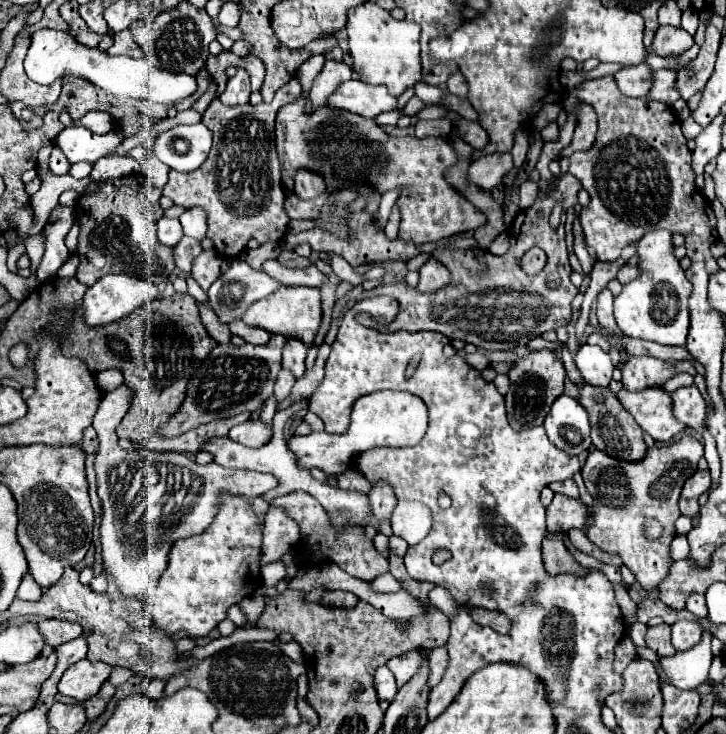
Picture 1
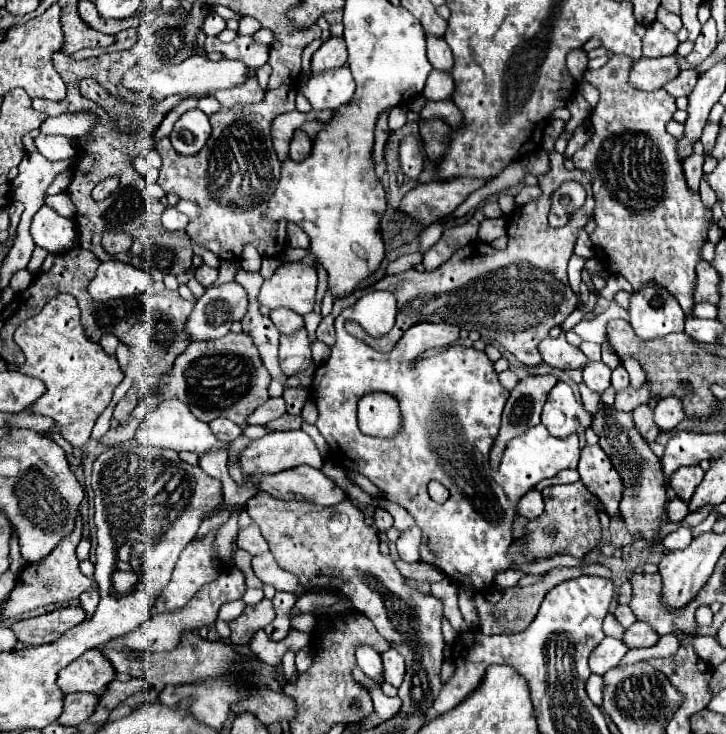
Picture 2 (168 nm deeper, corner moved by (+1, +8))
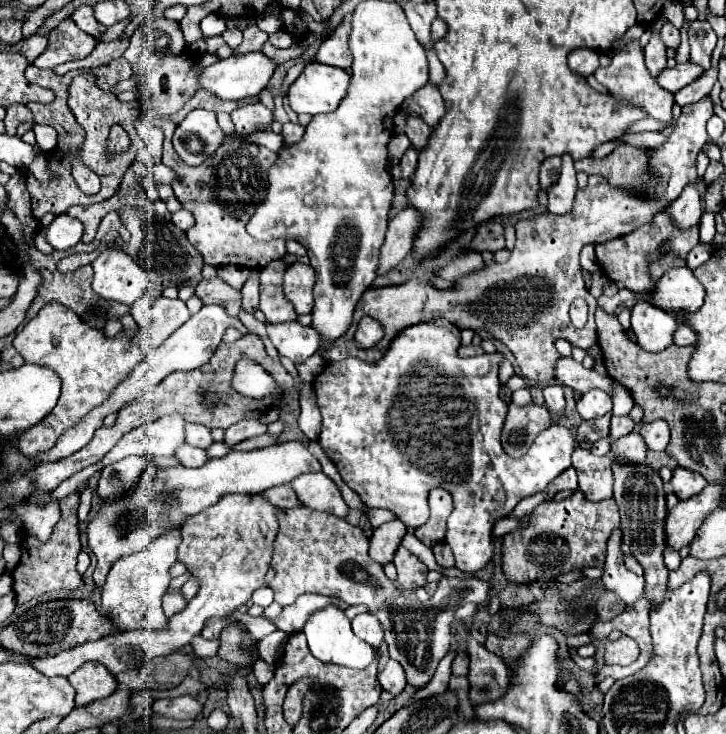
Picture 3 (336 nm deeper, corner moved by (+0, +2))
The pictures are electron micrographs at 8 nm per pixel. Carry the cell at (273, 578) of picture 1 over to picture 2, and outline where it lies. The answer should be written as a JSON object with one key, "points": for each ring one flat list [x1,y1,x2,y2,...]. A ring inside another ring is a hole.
{"points":[[261,492,247,502,247,514,261,528,261,534,267,540,277,564,299,578,299,588,295,590,297,598,301,598,309,590,315,590,315,586,345,594,353,602,355,610,363,612,375,624,377,632,391,644,391,648,395,648,405,658,407,674,399,688,399,698,403,700,401,714,413,714,417,710,423,712,431,708,433,700,439,696,439,690,441,690,439,672,443,664,443,646,445,646,445,640,441,634,443,602,435,598,433,594,425,594,405,582,405,578,395,568,393,560,379,552,377,532,373,530,373,526,365,524,363,512,349,500,343,500,341,504,335,504,335,506,319,506,305,500,301,502,279,500,267,492]]}

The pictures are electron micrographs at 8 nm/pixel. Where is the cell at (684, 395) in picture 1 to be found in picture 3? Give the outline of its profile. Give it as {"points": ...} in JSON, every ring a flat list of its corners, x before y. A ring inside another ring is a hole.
{"points":[[654,420,640,428,640,434,646,440,650,450,666,450,670,442,670,426,664,420]]}

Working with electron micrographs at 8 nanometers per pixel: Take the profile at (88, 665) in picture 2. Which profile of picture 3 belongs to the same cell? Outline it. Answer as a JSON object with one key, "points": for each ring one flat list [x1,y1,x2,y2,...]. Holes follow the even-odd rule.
{"points":[[86,662,82,668,68,676,68,682,76,688,76,706,106,698,118,686,108,668,98,662]]}

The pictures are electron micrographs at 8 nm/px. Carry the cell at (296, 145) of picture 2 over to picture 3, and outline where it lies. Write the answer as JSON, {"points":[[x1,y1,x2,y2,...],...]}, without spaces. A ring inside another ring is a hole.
{"points":[[286,122,286,124,282,126,282,132,284,132,284,138,286,138,286,144,288,144,288,146,300,142,302,136,304,136,304,128,302,128,300,124,292,124,292,122]]}

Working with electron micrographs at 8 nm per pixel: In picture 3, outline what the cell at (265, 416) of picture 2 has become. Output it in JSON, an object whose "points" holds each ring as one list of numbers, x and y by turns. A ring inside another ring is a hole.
{"points":[[258,416,258,418,250,418,250,420,242,420,242,422,238,422,238,424,234,424,234,426,230,426,230,428,226,430,224,442,230,444,230,446,234,446,234,444,238,444,238,442,242,442,242,440,246,440,246,438,260,436,260,434,264,434,266,430,268,430,268,424,264,424,260,416]]}

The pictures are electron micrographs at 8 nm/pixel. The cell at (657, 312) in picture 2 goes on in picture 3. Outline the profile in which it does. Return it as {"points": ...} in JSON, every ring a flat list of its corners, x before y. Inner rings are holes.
{"points":[[638,302,632,308,632,330,638,344,648,352,666,350,674,342,676,328,678,320,662,308,654,308,652,304,644,302]]}

